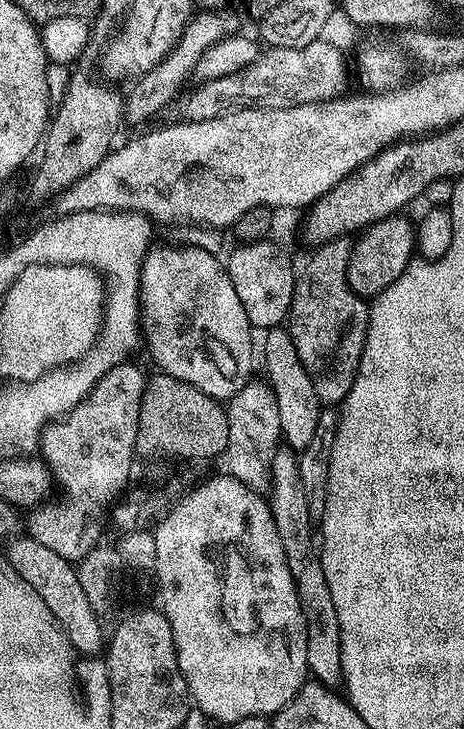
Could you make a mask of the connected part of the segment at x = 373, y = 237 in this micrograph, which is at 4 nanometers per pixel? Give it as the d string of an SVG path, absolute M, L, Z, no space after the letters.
M407 215L387 216L377 224L363 229L355 237L350 262L346 266L348 284L358 295L374 298L386 286L390 286L406 270L416 252L416 224L407 220Z

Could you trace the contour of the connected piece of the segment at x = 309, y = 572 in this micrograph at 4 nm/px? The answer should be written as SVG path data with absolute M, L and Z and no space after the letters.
M288 446L277 448L274 454L270 507L274 526L278 530L278 542L282 542L282 550L286 554L286 566L290 566L290 578L294 578L298 606L306 622L306 662L311 679L328 689L339 689L344 682L344 671L338 610L334 610L334 598L330 598L330 586L326 586L326 574L322 574L318 544L314 539L313 514L306 502L306 490L302 490L300 461L297 453Z

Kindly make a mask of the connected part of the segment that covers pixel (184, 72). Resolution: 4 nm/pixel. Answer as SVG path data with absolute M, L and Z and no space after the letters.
M221 6L211 10L200 10L188 21L180 34L176 45L154 66L149 72L143 73L140 80L132 89L126 92L126 120L130 125L142 124L146 120L152 119L160 111L167 109L177 96L185 91L188 79L193 79L198 58L210 50L216 42L222 42L227 36L237 35L241 31L240 16L232 8Z

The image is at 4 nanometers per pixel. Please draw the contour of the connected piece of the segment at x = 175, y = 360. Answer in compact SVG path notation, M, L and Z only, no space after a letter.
M149 247L148 257L140 271L140 326L142 340L148 343L148 352L159 371L173 376L213 400L226 402L242 386L250 383L252 372L252 336L254 329L248 323L246 310L238 302L238 294L230 282L225 265L200 248Z

